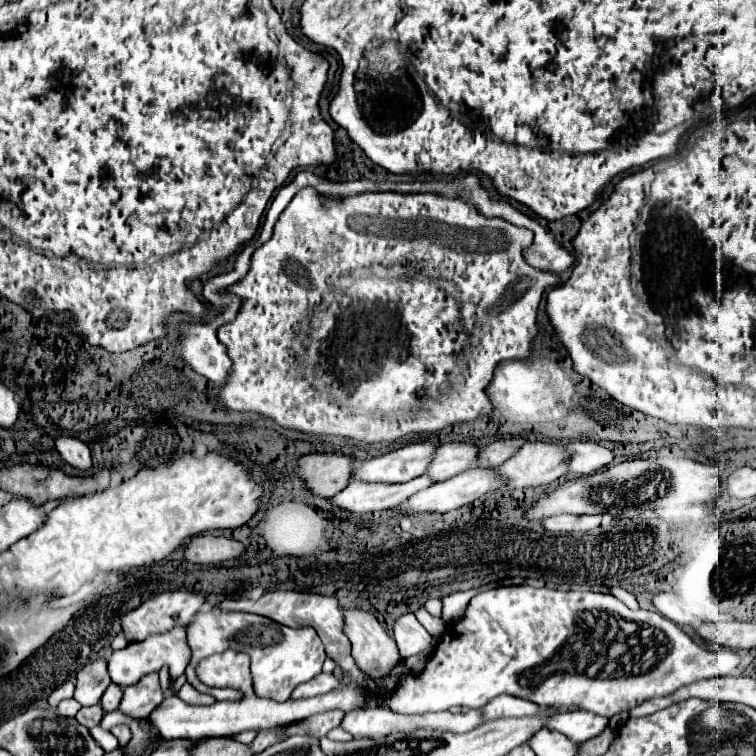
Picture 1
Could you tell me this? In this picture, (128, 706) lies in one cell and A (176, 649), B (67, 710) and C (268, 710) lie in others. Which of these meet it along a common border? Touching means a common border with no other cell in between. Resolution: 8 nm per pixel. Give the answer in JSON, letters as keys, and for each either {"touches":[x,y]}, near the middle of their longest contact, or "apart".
{"A":{"touches":[139,679]},"B":"apart","C":{"touches":[156,706]}}

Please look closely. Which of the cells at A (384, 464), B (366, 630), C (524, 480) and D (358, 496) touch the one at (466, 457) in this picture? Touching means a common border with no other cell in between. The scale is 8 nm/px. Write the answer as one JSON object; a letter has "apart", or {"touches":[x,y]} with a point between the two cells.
{"A":{"touches":[429,459]},"B":"apart","C":"apart","D":{"touches":[429,477]}}

